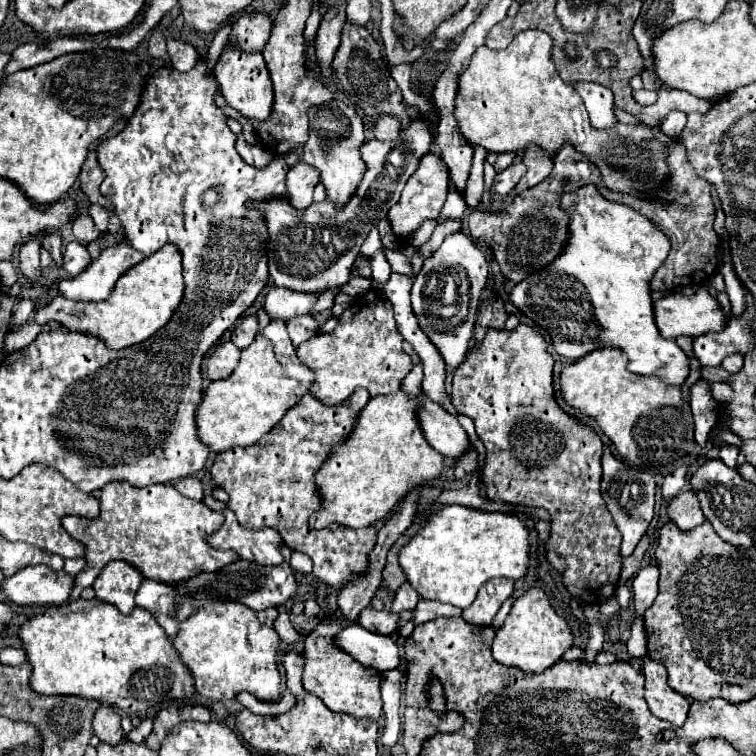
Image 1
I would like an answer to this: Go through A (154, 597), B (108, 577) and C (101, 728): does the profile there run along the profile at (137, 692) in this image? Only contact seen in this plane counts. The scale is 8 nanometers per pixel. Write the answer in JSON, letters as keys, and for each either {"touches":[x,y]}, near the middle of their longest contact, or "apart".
{"A":{"touches":[155,620]},"B":{"touches":[126,613]},"C":{"touches":[114,707]}}

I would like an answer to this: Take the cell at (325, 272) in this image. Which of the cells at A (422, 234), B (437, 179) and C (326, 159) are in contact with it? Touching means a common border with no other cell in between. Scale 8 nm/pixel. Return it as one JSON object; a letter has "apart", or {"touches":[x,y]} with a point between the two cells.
{"A":"apart","B":{"touches":[404,184]},"C":{"touches":[358,182]}}

